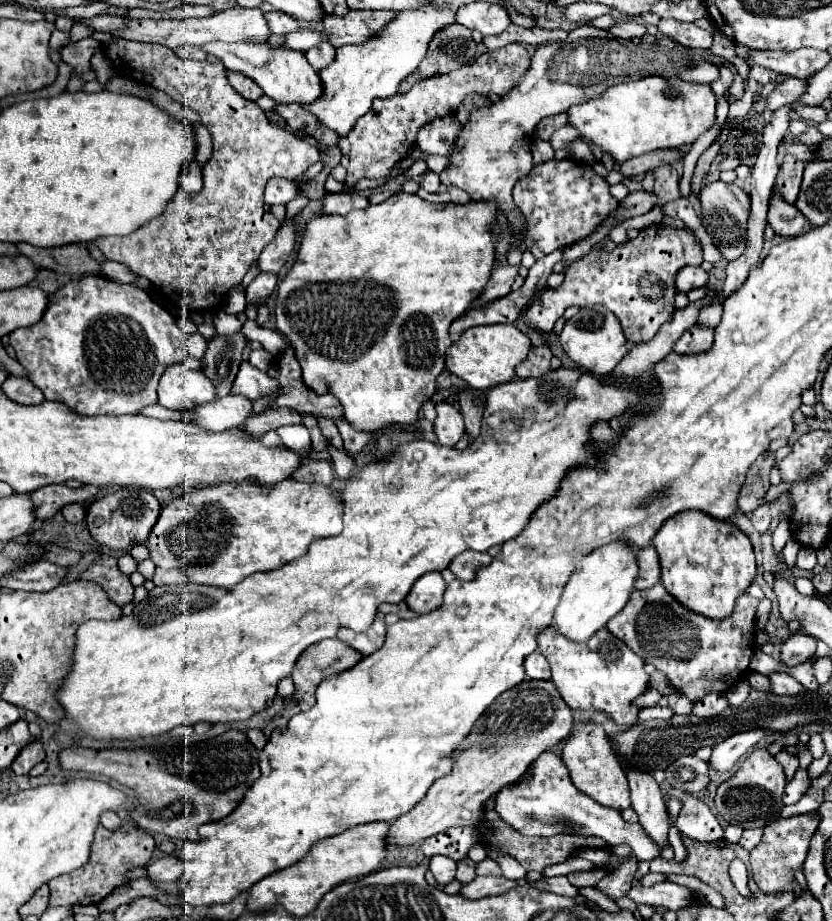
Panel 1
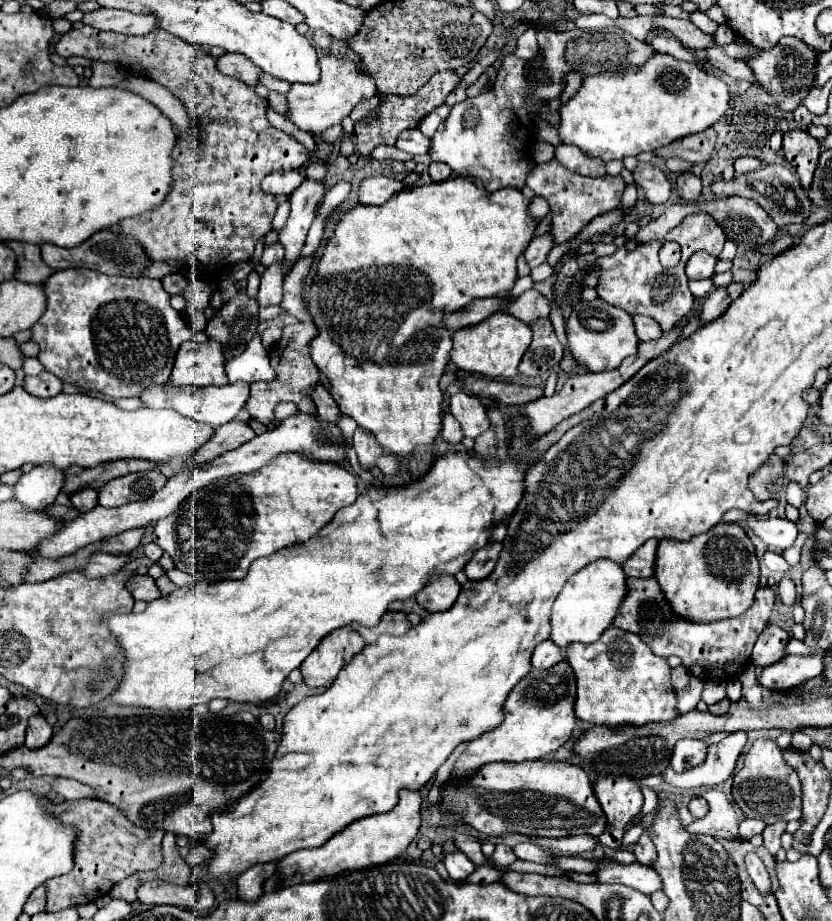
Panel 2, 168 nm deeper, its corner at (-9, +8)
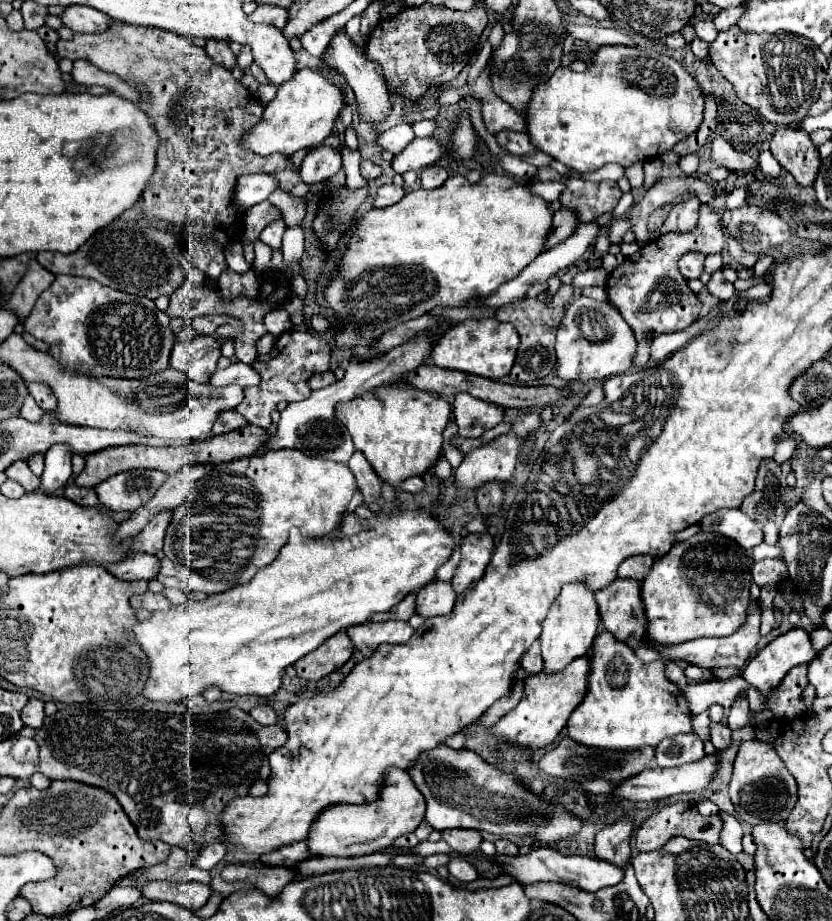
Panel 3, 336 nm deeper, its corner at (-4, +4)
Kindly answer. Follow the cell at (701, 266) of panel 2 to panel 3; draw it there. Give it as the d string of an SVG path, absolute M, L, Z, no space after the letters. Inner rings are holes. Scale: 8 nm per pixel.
M686 253L678 261L678 267L686 279L698 279L704 271L704 255L702 253Z

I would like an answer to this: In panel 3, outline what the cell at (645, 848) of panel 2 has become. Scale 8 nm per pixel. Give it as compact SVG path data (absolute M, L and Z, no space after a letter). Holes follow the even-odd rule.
M678 801L678 803L672 803L672 805L666 805L662 807L660 811L656 811L654 815L650 815L642 825L640 829L636 831L636 849L640 853L648 853L648 851L656 851L660 849L670 837L676 837L682 833L682 837L688 837L688 839L698 839L698 841L706 841L706 843L718 843L718 833L720 833L720 819L718 817L702 817L698 811L696 811L696 805L694 803L688 803L688 801Z

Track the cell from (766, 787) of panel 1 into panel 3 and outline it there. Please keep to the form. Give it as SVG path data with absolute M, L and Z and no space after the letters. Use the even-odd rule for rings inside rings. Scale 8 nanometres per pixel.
M758 739L744 741L734 761L734 771L730 779L730 799L740 819L748 825L758 825L762 821L784 823L796 805L796 781L784 769L782 759L778 757L772 745L762 743Z

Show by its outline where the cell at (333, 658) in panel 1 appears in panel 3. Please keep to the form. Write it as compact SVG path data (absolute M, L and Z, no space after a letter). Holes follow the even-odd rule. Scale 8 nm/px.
M336 633L324 645L320 645L314 653L302 657L298 665L294 665L298 677L306 681L318 681L336 669L340 669L352 657L352 643L346 633Z

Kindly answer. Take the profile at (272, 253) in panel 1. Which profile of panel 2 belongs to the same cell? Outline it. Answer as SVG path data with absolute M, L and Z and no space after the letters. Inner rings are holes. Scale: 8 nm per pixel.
M305 179L295 193L291 193L291 215L279 233L279 241L285 247L285 263L293 263L301 257L307 231L315 219L315 207L325 195L325 181Z

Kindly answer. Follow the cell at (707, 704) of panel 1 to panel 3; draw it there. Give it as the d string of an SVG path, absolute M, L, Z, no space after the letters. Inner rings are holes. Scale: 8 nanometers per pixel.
M710 723L710 741L718 751L724 751L730 745L730 729L722 723Z

